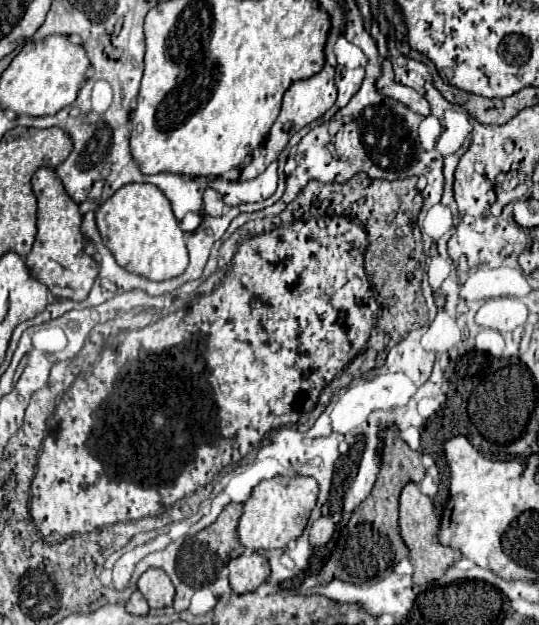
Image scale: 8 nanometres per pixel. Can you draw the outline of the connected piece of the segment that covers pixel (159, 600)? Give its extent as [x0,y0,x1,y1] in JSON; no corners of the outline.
[137,568,175,608]

